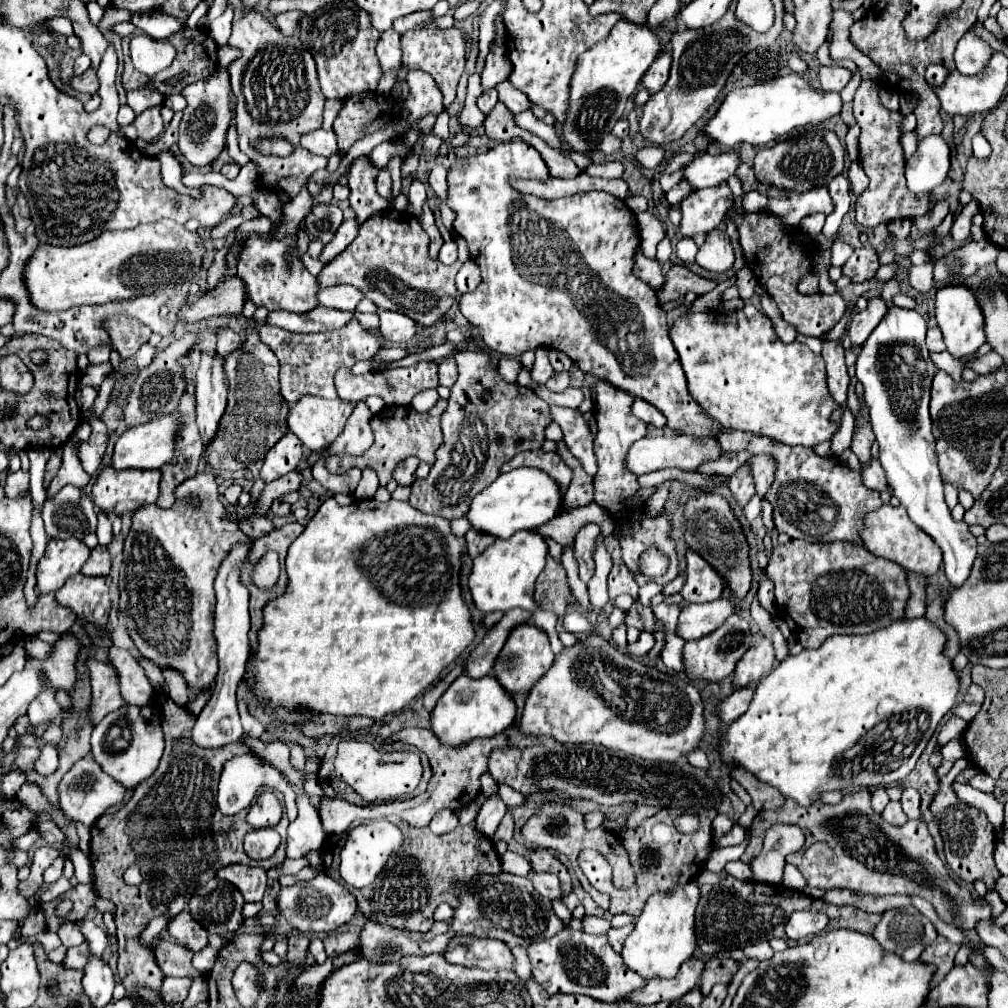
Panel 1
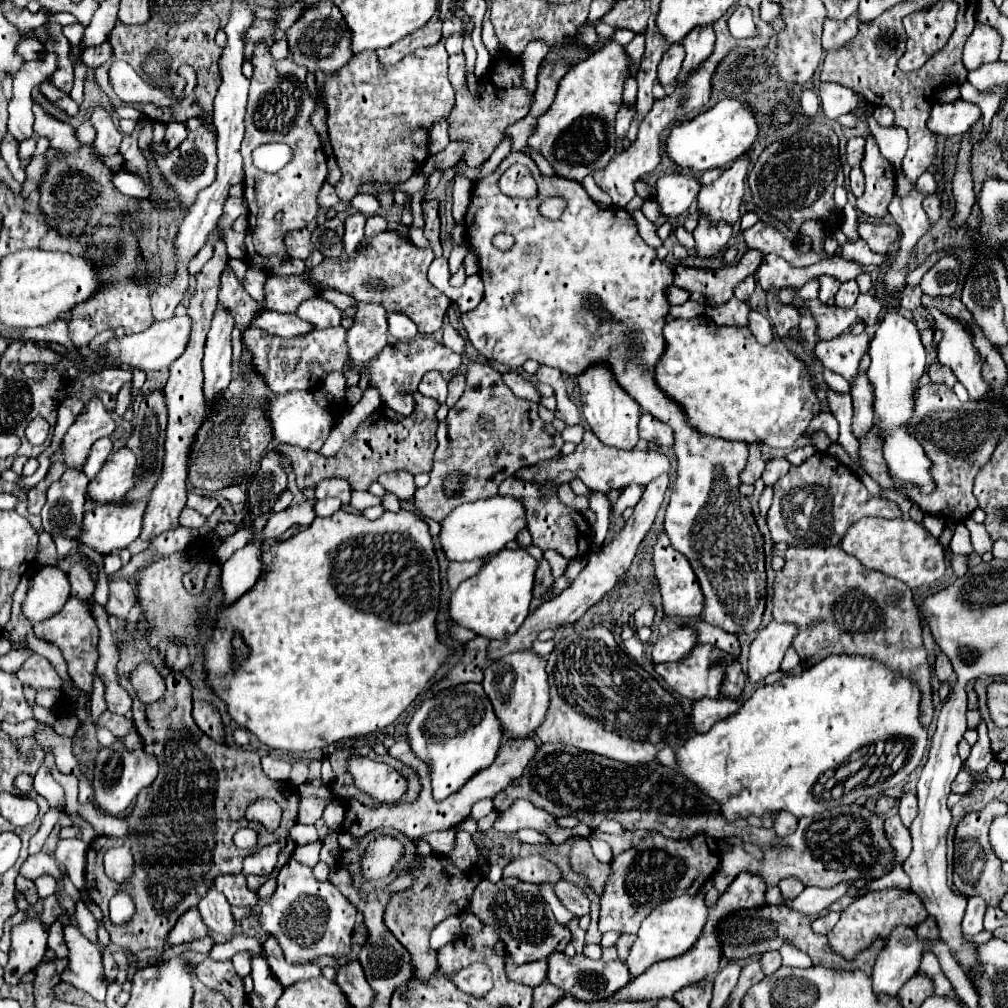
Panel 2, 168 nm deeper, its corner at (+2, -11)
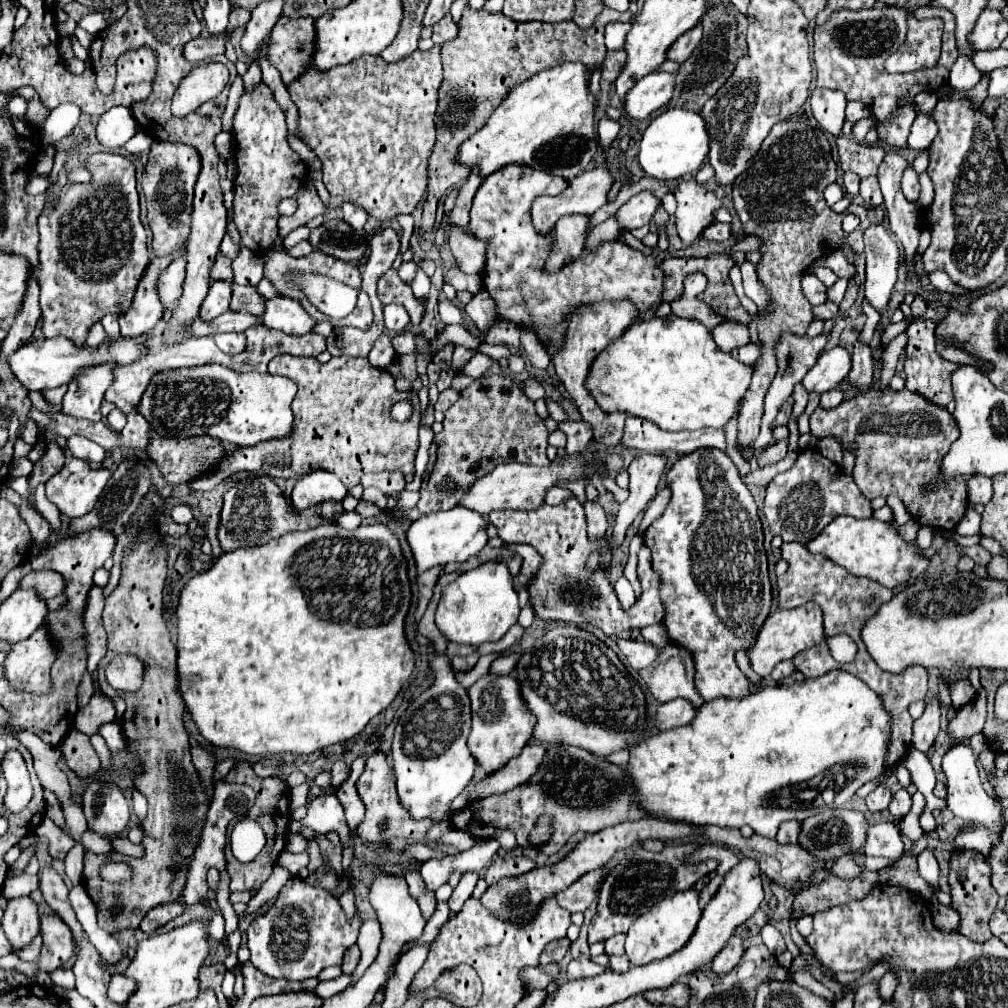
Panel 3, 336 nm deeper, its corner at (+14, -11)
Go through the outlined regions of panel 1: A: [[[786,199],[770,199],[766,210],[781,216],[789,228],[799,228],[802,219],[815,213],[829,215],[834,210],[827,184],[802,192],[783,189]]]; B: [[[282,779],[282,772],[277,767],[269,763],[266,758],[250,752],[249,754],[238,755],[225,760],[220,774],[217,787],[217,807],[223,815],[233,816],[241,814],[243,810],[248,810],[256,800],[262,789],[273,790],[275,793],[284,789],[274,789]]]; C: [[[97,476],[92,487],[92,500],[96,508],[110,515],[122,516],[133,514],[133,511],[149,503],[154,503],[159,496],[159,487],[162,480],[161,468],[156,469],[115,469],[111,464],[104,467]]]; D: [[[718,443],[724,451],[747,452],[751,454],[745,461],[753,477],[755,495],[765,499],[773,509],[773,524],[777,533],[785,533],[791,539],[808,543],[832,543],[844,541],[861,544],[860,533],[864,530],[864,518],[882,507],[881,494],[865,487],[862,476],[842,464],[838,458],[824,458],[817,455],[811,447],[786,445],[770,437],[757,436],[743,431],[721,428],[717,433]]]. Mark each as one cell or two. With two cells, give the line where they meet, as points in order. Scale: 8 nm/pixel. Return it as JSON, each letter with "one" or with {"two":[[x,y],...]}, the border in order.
{"A":"one","B":"one","C":"one","D":{"two":[[751,456],[760,453],[767,454],[774,463],[773,481],[765,492],[764,498]]}}

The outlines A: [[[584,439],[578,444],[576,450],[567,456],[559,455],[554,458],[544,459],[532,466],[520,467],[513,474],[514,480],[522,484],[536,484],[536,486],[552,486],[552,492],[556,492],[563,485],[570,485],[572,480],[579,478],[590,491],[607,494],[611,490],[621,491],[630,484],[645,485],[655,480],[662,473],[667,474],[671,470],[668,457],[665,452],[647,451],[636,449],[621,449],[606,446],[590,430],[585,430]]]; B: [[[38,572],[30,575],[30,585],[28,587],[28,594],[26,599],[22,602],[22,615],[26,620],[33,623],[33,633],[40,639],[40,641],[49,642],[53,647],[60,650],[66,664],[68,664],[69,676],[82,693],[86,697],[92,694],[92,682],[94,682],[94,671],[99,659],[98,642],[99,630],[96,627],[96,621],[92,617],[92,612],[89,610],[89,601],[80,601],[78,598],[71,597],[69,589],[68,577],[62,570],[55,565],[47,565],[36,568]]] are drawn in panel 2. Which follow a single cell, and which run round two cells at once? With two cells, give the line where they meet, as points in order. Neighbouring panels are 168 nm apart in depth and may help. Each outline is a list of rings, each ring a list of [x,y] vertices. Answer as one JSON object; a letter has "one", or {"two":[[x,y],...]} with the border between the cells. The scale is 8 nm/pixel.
{"A":"one","B":{"two":[[70,596],[57,613],[46,620],[34,624]]}}

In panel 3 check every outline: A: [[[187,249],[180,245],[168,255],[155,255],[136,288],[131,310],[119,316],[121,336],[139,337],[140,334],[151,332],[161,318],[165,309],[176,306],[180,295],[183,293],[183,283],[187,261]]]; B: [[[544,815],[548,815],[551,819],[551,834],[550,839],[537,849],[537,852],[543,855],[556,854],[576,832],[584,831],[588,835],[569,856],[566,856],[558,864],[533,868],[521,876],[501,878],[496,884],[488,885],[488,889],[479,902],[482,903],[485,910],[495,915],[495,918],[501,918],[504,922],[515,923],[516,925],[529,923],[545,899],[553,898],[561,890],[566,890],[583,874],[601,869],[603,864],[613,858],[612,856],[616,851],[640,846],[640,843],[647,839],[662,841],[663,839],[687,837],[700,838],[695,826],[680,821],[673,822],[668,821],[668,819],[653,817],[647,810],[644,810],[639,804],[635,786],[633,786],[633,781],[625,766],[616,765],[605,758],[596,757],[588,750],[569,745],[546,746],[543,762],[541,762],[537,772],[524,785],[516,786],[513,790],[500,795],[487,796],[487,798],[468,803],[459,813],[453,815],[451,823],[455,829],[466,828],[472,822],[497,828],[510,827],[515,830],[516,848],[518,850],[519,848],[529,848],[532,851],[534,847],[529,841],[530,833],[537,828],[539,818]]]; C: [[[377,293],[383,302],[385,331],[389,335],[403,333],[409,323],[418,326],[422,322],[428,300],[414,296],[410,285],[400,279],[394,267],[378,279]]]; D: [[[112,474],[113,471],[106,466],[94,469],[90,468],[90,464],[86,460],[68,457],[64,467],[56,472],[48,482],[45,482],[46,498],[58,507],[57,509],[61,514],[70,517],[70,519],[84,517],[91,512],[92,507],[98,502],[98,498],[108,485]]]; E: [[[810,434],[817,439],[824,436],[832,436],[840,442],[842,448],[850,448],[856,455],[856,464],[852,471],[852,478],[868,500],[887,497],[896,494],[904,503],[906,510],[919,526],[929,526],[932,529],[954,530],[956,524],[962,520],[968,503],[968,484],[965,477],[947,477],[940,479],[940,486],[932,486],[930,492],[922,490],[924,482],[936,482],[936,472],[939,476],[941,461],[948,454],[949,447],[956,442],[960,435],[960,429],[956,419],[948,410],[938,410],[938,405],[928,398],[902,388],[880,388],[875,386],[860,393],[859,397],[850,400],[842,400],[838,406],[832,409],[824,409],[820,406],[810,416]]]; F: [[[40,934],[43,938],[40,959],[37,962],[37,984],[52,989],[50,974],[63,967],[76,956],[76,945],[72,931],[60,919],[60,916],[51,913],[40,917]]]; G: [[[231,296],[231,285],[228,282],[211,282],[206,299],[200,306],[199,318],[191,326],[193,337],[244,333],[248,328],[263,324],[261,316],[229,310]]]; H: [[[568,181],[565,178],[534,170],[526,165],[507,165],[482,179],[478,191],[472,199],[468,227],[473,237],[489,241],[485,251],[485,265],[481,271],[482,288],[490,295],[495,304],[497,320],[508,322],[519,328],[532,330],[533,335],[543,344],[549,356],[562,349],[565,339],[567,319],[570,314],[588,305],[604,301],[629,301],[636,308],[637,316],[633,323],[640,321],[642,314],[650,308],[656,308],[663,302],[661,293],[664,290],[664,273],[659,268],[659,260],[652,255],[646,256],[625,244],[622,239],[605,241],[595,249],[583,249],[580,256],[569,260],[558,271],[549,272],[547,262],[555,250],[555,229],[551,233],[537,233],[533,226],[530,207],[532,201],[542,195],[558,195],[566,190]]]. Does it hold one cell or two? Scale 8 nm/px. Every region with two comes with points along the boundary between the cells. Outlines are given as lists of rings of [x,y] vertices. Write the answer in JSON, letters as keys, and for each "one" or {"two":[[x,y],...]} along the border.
{"A":{"two":[[184,257],[178,257],[158,277],[156,285],[158,295],[167,307]]},"B":{"two":[[651,816],[637,820],[621,821],[588,834]]},"C":{"two":[[383,305],[388,303],[401,305],[411,322]]},"D":"one","E":"one","F":"one","G":{"two":[[228,310],[208,322],[203,321],[199,316]]},"H":"one"}

